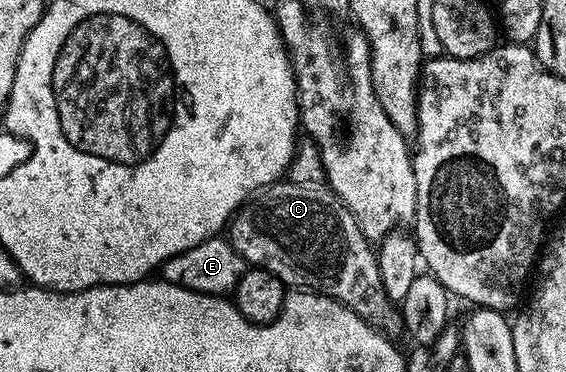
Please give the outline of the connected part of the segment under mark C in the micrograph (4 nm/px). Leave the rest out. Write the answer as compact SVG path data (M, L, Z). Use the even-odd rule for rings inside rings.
M279 182L270 184L267 188L263 188L251 195L246 201L239 206L237 212L230 217L228 225L228 241L234 248L236 254L242 256L247 265L263 268L272 274L276 274L276 278L280 278L282 283L294 290L305 290L307 292L317 292L324 296L330 296L334 300L340 301L344 307L352 309L357 316L366 324L371 324L373 328L378 329L383 336L387 338L398 338L402 336L404 329L402 325L402 315L399 312L399 305L395 301L388 298L388 294L384 294L384 286L380 282L380 270L378 269L378 258L375 249L372 247L371 241L366 239L366 235L360 230L360 226L341 200L330 191L329 187L322 184L313 184L312 186L300 186L289 182Z

